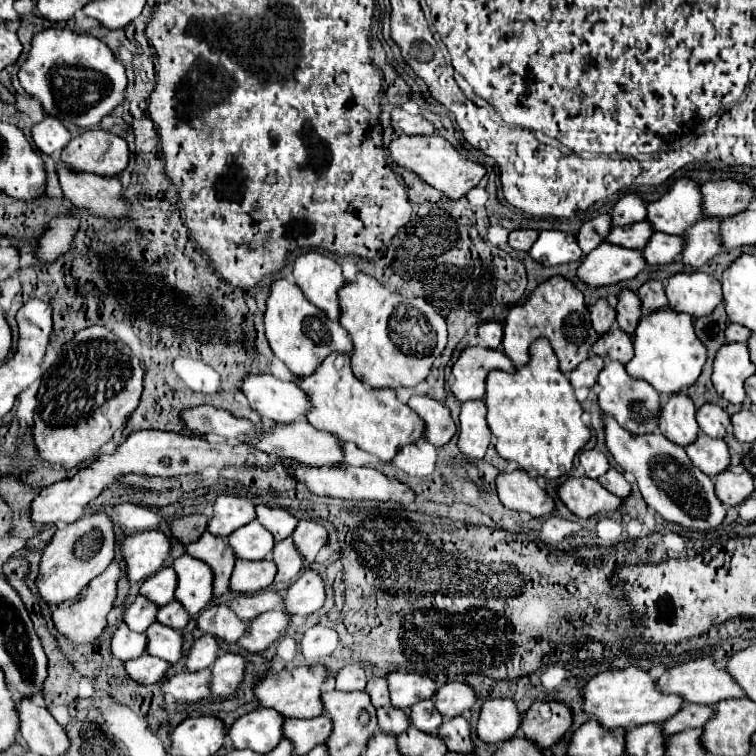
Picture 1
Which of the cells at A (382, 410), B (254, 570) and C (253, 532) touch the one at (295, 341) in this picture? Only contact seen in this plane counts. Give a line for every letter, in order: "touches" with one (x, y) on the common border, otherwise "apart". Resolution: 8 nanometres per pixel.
A: touches (322, 362)
B: apart
C: apart

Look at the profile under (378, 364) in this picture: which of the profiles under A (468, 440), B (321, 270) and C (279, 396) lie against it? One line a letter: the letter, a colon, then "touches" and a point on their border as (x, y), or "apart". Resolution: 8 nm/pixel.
A: apart
B: touches (339, 302)
C: apart

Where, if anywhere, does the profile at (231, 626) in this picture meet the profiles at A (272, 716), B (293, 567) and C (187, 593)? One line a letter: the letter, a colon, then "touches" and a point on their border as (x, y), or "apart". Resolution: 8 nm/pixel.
A: apart
B: apart
C: touches (201, 610)

